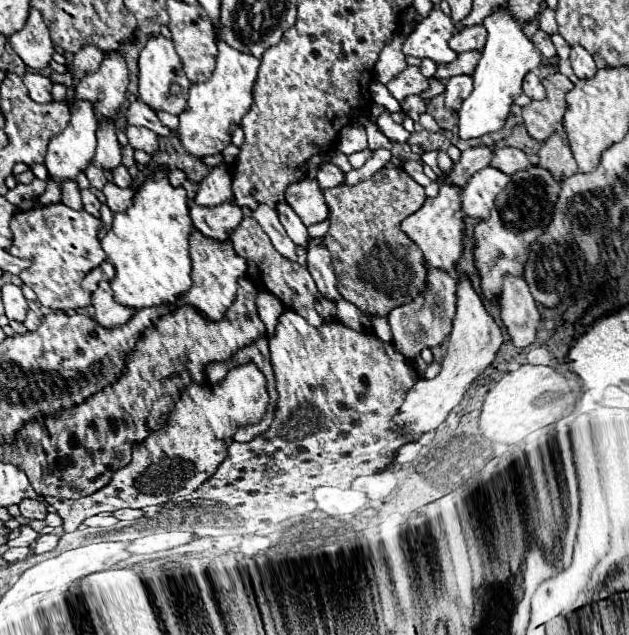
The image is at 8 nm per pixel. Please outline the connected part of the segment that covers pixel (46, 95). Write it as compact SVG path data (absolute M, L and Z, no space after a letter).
M25 74L23 82L27 86L29 98L35 100L37 104L47 104L51 100L51 80L41 74Z

